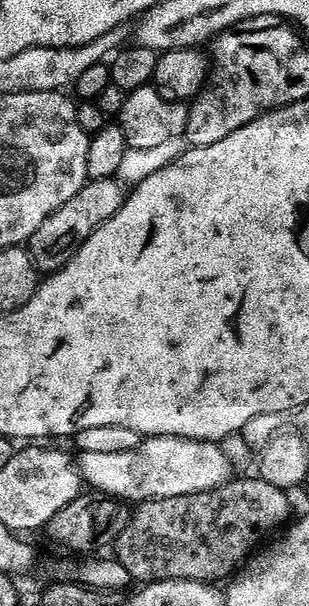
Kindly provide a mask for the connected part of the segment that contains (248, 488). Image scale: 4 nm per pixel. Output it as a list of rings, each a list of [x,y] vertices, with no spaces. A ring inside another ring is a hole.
[[[233,478],[214,490],[182,494],[178,498],[143,501],[131,513],[129,524],[115,542],[115,559],[126,566],[133,581],[141,580],[140,584],[144,586],[168,579],[186,579],[206,585],[218,580],[227,581],[265,543],[264,536],[270,535],[275,528],[283,529],[289,523],[292,504],[288,498],[287,491],[259,478]]]

